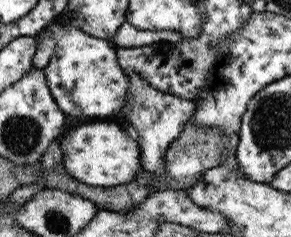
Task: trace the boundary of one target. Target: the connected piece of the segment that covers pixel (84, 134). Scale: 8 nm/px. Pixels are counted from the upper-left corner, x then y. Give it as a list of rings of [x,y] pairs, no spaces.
[[[84,124],[66,134],[62,140],[64,152],[63,170],[88,186],[118,186],[136,179],[141,166],[141,148],[132,140],[124,128],[117,124]]]

